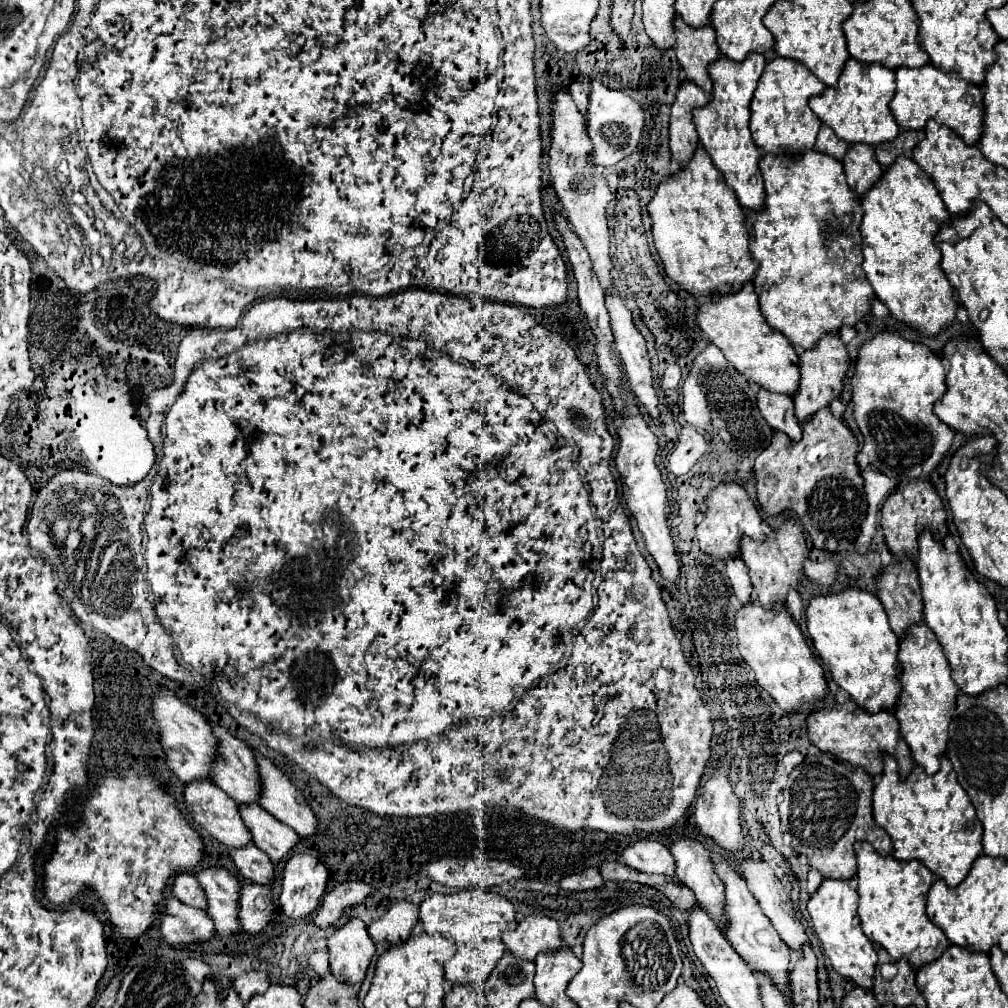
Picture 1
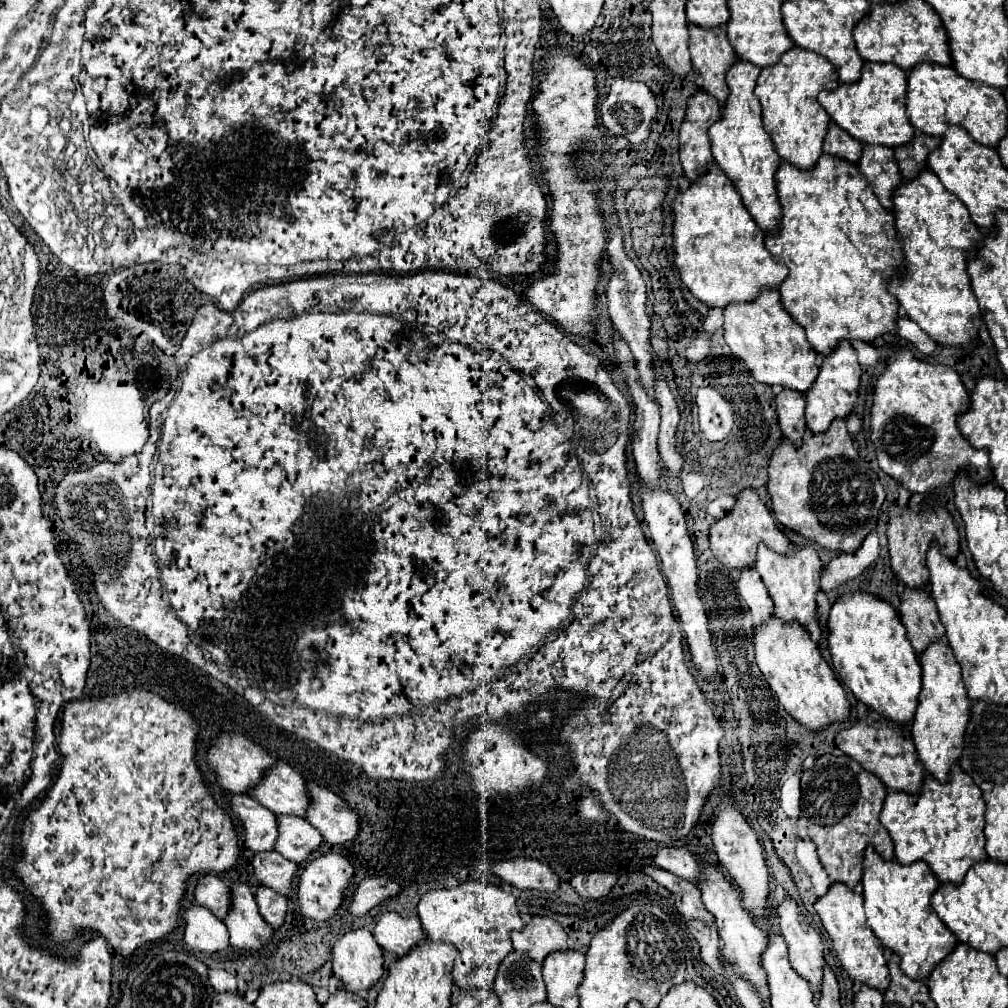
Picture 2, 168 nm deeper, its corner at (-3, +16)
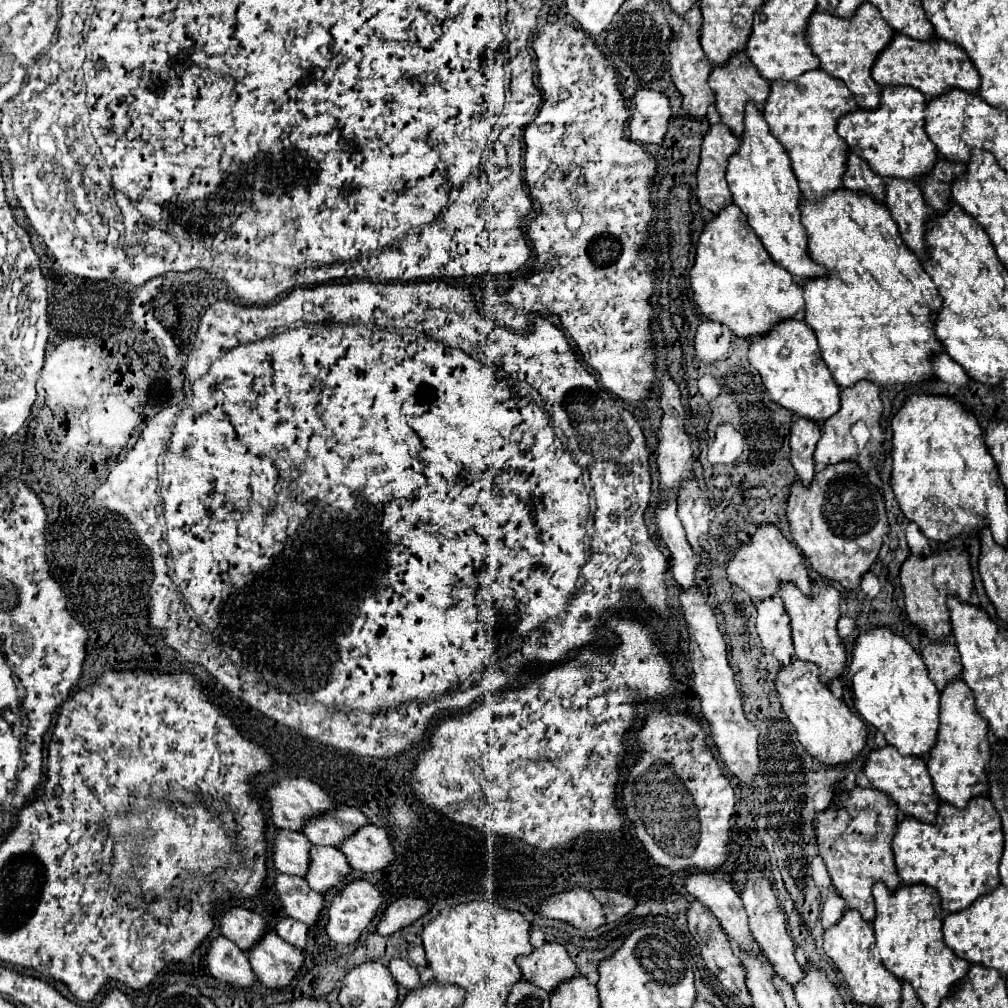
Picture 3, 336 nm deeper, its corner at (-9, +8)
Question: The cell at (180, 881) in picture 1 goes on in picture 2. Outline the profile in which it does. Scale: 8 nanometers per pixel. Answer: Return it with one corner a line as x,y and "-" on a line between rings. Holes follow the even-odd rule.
214,874
200,876
194,896
196,896
196,902
200,906
208,908
210,912
214,912
214,916
218,916
218,920
224,920
232,908
230,882
218,878

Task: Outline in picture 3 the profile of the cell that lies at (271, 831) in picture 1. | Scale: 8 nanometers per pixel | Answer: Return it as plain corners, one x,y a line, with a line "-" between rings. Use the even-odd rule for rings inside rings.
312,846
308,864
308,884
316,892
326,892
338,886
350,872
346,856
332,846

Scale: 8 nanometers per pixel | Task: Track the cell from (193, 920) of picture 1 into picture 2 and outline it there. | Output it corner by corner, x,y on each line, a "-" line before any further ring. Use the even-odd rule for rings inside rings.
192,906
184,912
184,942
192,950
200,950
204,954
226,952
230,946
224,922
202,906

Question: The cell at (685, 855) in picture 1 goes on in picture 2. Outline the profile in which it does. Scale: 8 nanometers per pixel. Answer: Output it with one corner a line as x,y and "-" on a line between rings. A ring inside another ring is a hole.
706,864
706,866
710,868
710,872
714,872
714,884
698,884
698,886
702,890
704,906
716,918
716,926
718,926
720,940
722,940
722,958
726,960
726,964
730,964
734,968
736,976
740,976
756,986
756,992
758,992
762,1004
768,1006
770,992
768,992
768,984
766,984
766,970
762,968
762,962
760,962
760,956
762,956
764,948
768,946
768,936
766,936
766,932
762,932
760,926
756,926
754,920
750,920
750,916
746,916
746,912
742,912
742,906
738,904
738,890
732,886
732,882
728,882
724,878
720,868
712,866
712,864

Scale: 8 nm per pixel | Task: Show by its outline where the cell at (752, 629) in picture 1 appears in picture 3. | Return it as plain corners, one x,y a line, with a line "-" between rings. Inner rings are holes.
792,658
790,664
778,668
774,680
782,710
798,732
798,742
820,762
840,764
856,758
866,744
866,724
854,714
842,698
836,698
832,690
820,682
818,668
812,662

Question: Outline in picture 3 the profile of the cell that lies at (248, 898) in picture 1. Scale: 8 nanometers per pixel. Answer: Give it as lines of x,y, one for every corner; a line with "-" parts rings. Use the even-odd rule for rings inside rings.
282,916
282,918
278,918
278,924
276,924
274,930
276,930
276,934
278,934
282,940
294,944
296,948
304,948
304,946
306,946
308,926
306,926
304,922
294,920
294,918
290,918
290,916

